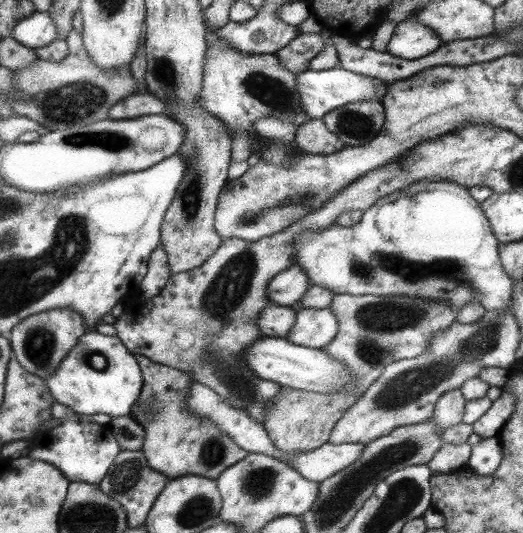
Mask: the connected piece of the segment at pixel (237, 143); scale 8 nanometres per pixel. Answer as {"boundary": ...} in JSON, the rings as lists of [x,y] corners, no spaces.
{"boundary":[[[205,28],[207,52],[203,61],[202,88],[196,96],[196,102],[205,112],[217,116],[221,123],[232,128],[234,136],[230,162],[245,162],[251,154],[246,132],[256,120],[272,116],[299,127],[309,118],[302,111],[302,104],[295,90],[296,75],[283,68],[275,55],[239,54],[217,38],[215,28]]]}

